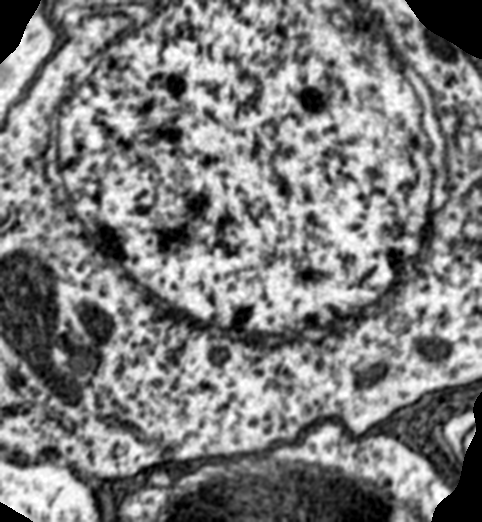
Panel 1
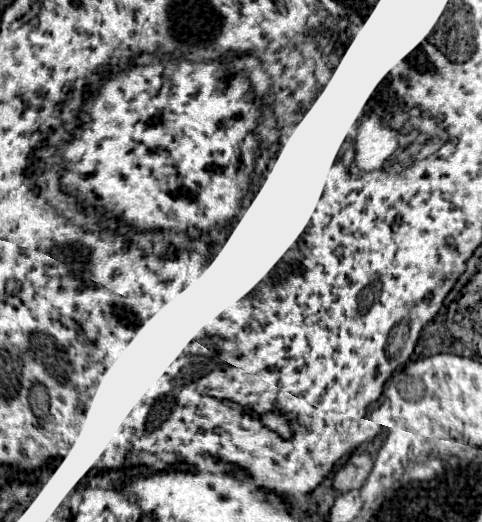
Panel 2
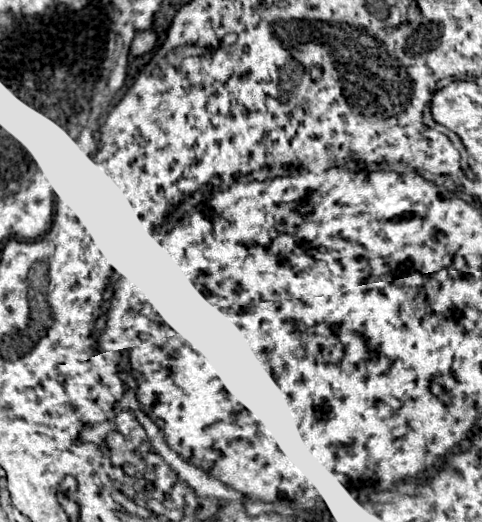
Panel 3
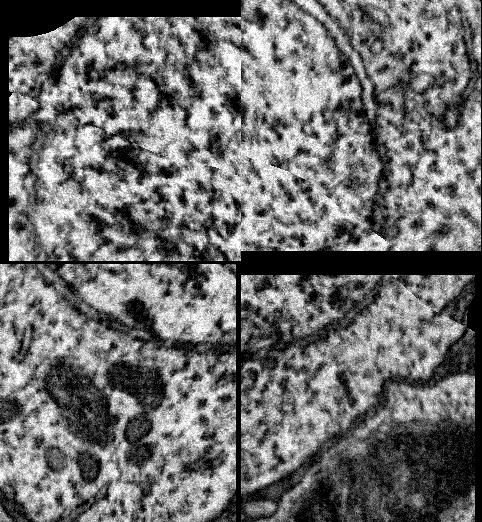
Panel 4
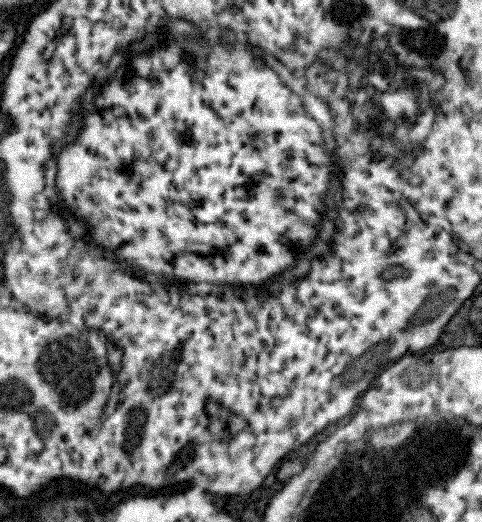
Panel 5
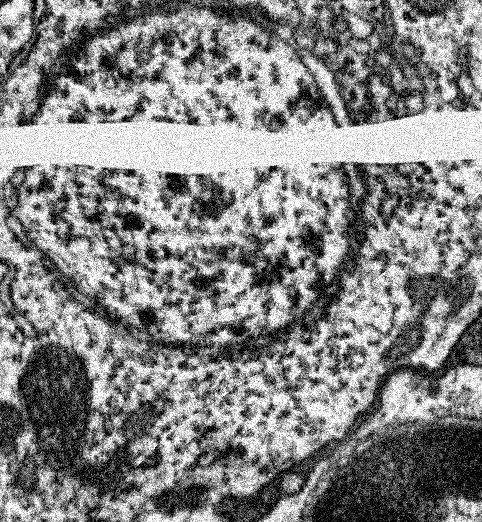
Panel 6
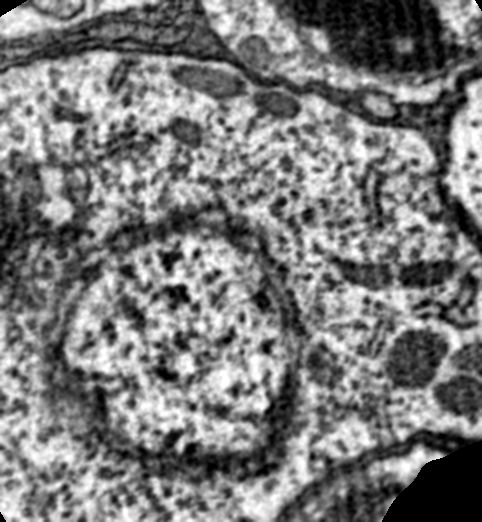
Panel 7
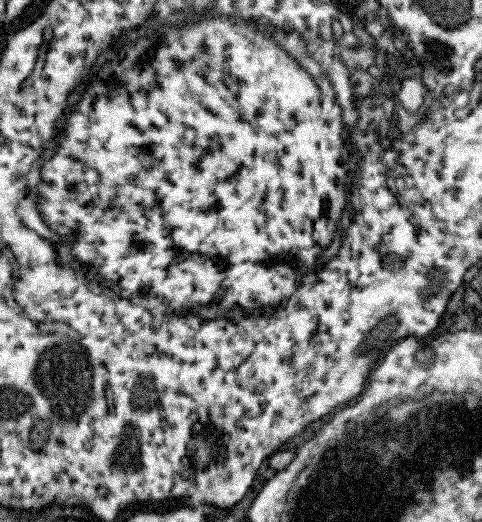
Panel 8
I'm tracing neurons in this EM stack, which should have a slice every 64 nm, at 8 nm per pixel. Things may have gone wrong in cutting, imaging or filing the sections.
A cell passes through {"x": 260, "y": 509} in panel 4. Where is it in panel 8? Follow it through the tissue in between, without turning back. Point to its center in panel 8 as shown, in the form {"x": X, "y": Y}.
{"x": 280, "y": 461}

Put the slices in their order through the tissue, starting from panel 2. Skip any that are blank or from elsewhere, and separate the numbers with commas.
2, 7, 5, 8, 6, 3, 1, 4

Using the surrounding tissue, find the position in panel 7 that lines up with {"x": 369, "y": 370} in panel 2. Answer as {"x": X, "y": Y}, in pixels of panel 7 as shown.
{"x": 267, "y": 106}

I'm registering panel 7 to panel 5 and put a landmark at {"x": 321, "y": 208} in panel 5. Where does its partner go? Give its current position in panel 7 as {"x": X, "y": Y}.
{"x": 157, "y": 217}

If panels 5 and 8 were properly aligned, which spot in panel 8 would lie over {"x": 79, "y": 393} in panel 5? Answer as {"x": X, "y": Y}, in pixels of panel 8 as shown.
{"x": 75, "y": 398}

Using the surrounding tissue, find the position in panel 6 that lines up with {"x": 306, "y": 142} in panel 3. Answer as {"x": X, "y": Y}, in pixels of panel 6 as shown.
{"x": 137, "y": 369}

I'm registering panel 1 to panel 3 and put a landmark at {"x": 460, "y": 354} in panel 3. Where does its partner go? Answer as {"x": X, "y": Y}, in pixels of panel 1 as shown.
{"x": 192, "y": 51}

